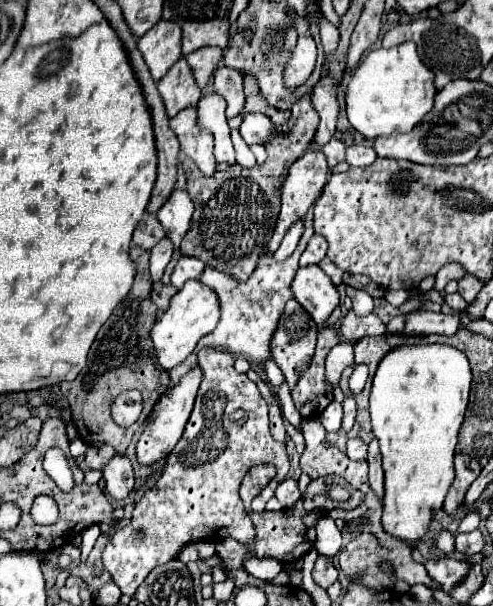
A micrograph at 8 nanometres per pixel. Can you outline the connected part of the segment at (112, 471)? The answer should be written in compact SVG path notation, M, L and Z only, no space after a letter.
M115 454L105 466L103 466L103 480L105 480L105 492L113 498L127 498L133 490L133 468L127 456Z

